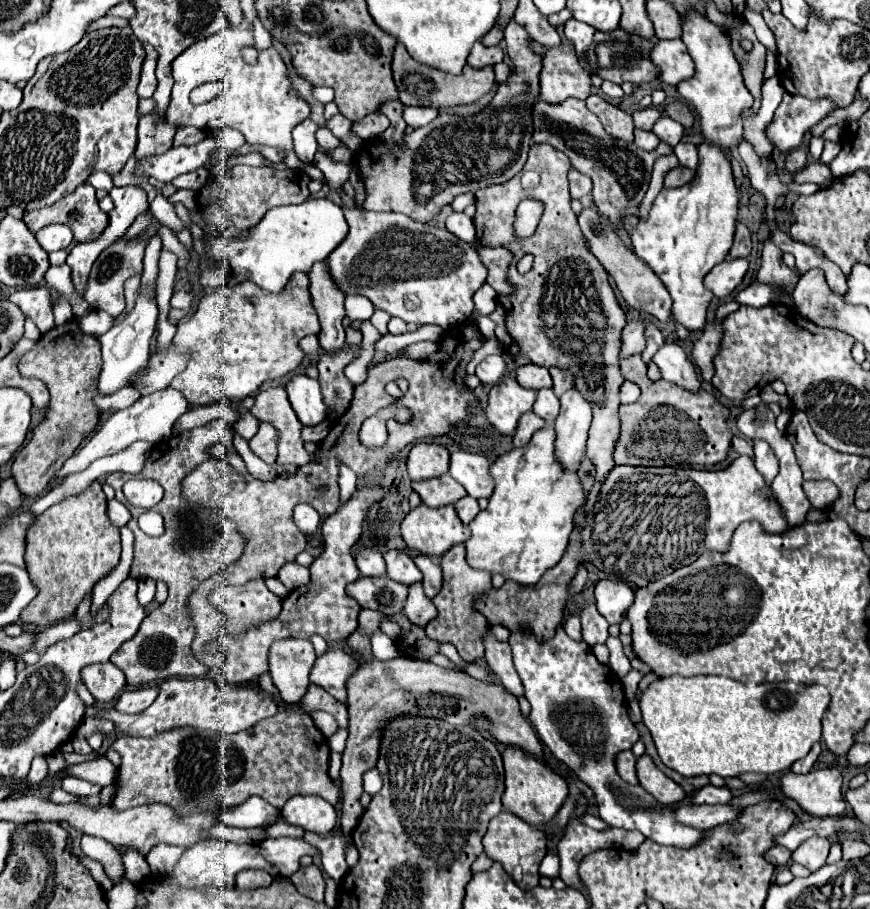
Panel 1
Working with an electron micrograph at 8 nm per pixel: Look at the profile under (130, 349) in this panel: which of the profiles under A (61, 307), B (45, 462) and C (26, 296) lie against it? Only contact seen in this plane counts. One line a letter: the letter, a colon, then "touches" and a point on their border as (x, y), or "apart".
A: apart
B: touches (101, 364)
C: apart

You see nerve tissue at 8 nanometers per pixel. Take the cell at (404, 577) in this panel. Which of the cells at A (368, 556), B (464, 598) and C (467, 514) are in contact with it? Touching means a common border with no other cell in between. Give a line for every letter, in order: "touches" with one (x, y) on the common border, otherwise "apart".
A: touches (385, 563)
B: apart
C: apart

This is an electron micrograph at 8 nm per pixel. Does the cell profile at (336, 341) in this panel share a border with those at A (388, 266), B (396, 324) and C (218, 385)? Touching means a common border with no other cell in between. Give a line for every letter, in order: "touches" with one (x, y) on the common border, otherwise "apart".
A: touches (334, 279)
B: apart
C: touches (312, 304)

